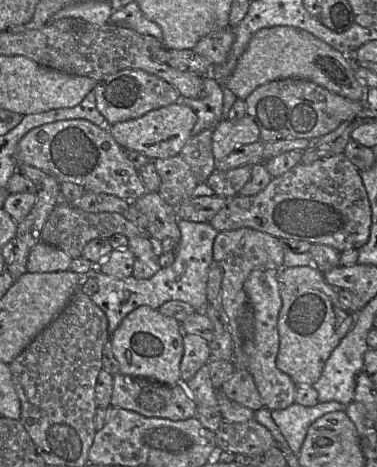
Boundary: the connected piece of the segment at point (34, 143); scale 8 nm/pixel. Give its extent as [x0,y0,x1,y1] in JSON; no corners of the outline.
[16,119,146,204]

